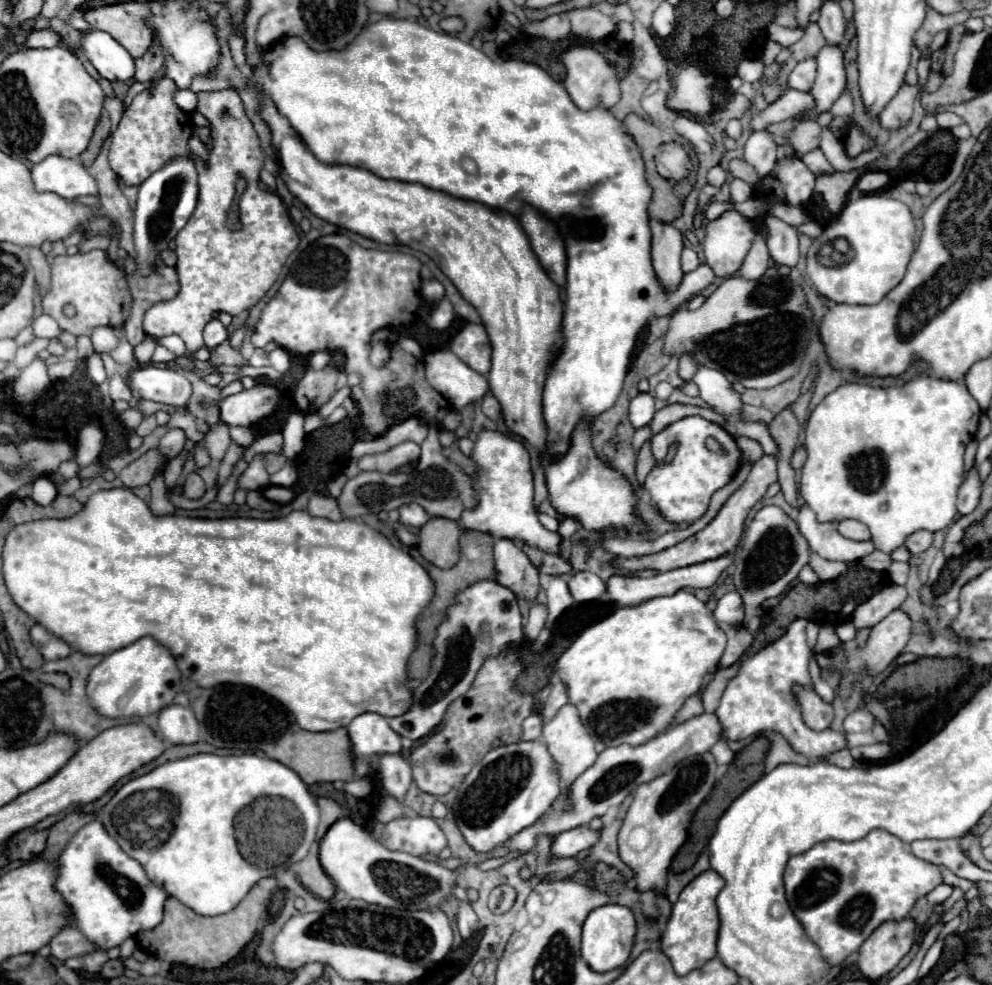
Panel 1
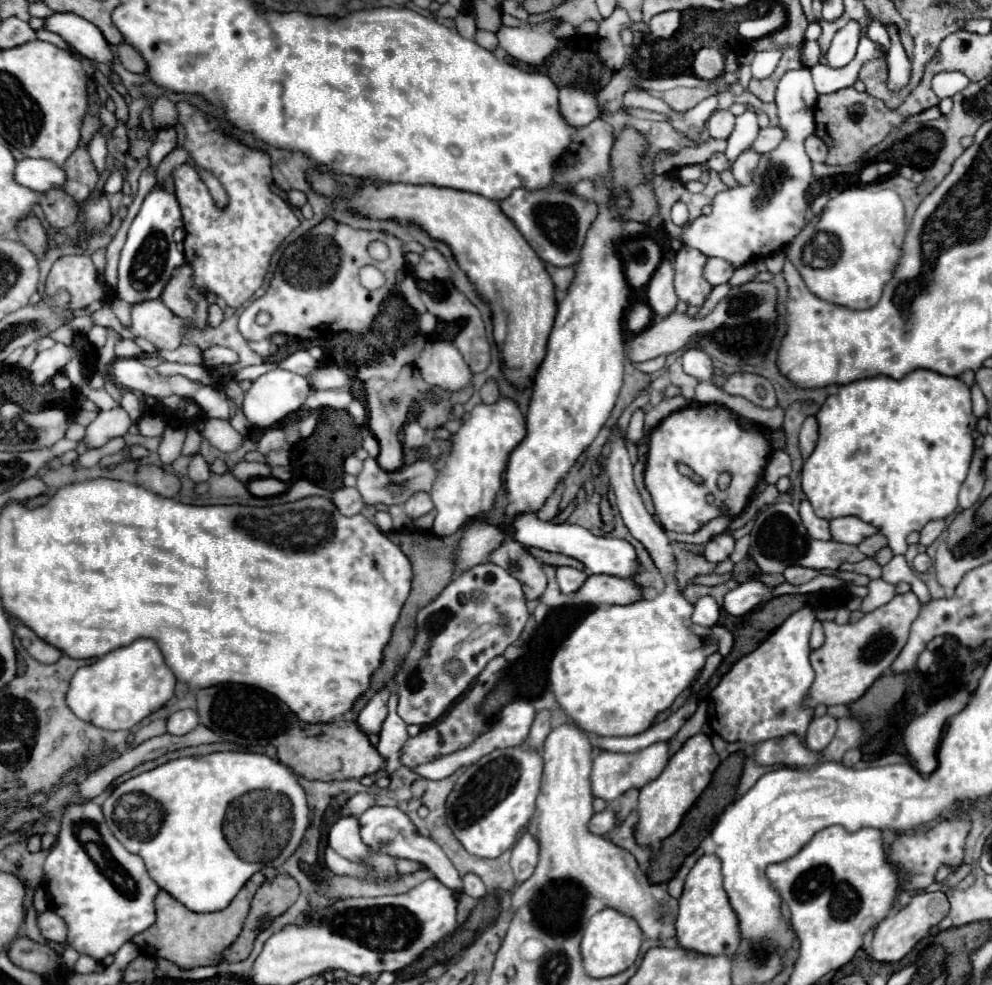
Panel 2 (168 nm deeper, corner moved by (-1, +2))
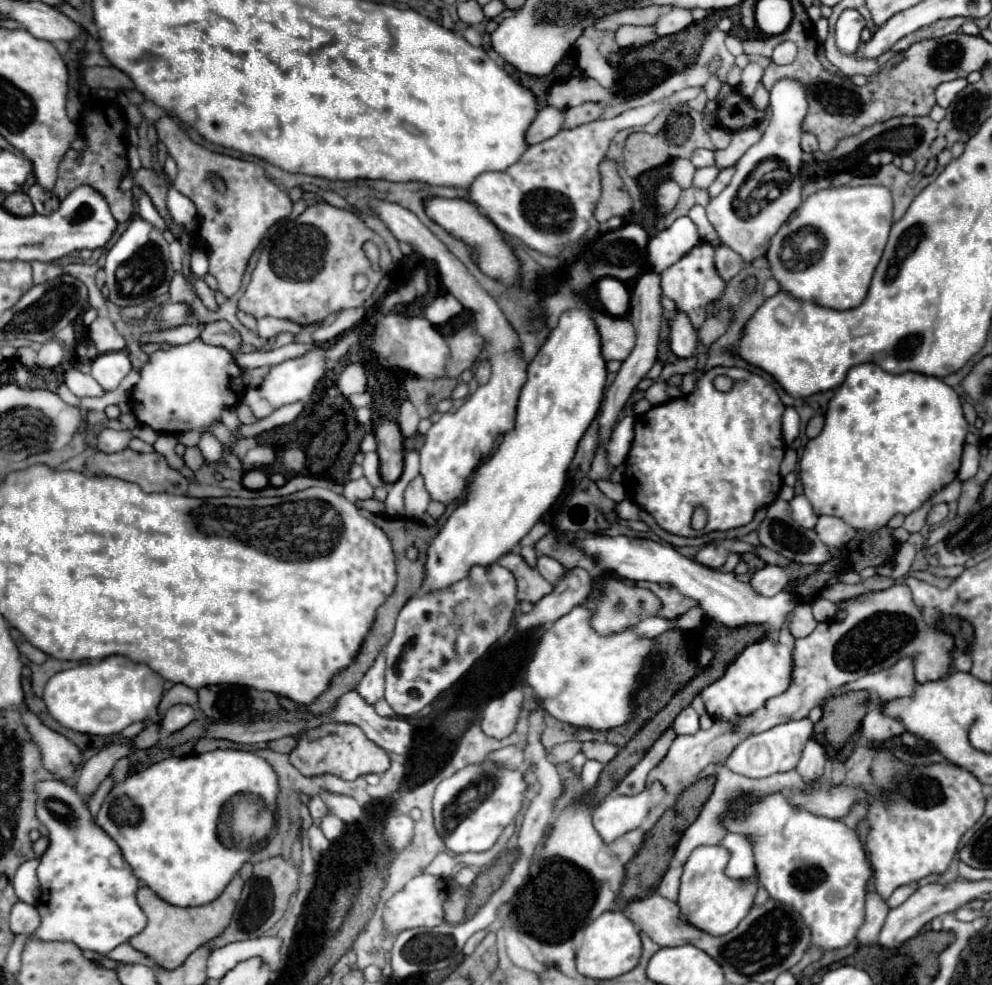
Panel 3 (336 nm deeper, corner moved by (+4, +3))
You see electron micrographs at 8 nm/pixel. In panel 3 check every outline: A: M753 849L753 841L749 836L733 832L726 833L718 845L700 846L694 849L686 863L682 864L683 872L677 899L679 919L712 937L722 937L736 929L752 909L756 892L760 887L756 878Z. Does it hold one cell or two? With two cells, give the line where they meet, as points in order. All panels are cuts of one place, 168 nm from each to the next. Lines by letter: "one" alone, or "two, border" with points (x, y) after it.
A: two, border (719, 843), (728, 854), (724, 865), (727, 876), (741, 882), (755, 877)

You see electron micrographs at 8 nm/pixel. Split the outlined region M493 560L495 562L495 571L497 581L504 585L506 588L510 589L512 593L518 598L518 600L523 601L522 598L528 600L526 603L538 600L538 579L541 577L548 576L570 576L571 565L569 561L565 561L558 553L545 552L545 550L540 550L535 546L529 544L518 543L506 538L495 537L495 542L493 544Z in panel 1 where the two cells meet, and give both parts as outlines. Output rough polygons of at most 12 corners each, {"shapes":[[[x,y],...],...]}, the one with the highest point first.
{"shapes":[[[495,537],[496,579],[520,601],[538,600],[536,566],[520,543]],[[520,543],[541,577],[570,576],[571,565],[558,553]]]}

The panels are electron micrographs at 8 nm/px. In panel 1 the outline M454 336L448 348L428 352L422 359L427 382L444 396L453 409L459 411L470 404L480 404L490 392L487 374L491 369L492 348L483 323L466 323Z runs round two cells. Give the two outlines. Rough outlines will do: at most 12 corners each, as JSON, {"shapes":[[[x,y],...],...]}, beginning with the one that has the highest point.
{"shapes":[[[466,323],[448,346],[487,377],[492,348],[483,323]],[[448,348],[422,356],[425,377],[456,411],[481,403],[487,377]]]}

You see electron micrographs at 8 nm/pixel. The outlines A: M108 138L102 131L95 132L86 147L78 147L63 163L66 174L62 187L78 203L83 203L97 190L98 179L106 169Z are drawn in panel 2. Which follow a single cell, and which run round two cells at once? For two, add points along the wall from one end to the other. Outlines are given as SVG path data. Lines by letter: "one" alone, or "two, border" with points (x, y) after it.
A: two, border (85, 148), (96, 172), (100, 176)

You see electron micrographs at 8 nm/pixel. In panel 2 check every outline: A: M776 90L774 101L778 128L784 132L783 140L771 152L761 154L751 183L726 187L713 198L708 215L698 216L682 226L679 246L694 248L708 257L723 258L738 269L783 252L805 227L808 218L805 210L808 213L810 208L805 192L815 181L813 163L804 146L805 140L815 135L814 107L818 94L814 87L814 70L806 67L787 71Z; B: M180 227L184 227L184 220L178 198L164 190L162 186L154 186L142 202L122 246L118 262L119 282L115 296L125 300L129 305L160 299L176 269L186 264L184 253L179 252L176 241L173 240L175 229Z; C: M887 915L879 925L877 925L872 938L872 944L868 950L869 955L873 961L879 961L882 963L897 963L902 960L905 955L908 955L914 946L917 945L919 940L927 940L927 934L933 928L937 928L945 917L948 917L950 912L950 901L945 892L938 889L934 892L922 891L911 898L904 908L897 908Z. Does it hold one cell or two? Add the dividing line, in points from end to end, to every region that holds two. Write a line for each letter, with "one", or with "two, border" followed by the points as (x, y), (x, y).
A: one
B: one
C: one

